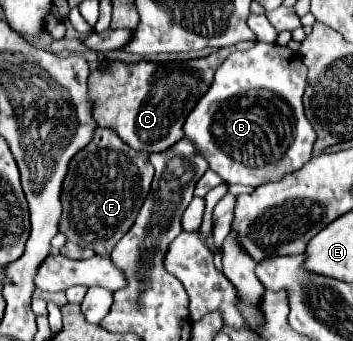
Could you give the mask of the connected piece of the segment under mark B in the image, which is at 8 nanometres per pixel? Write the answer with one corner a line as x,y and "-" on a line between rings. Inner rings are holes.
256,43
252,49
234,51
216,71
210,91
196,103
184,123
184,135
194,141
198,151
210,163
226,183
240,185
264,185
278,181
288,173
302,169
312,157
312,147
316,141
316,131
308,121
302,105
302,95
306,89
306,65
298,59
298,53
268,43

